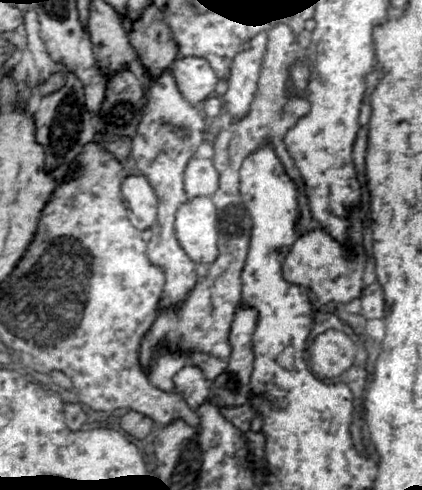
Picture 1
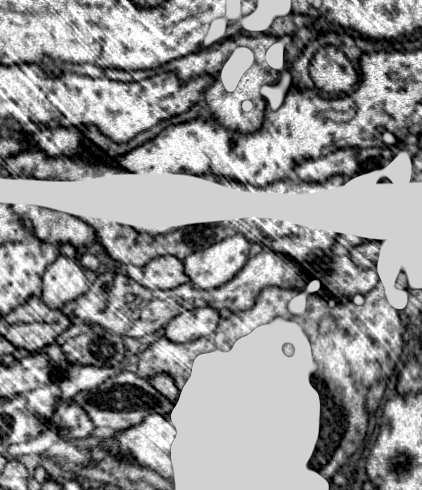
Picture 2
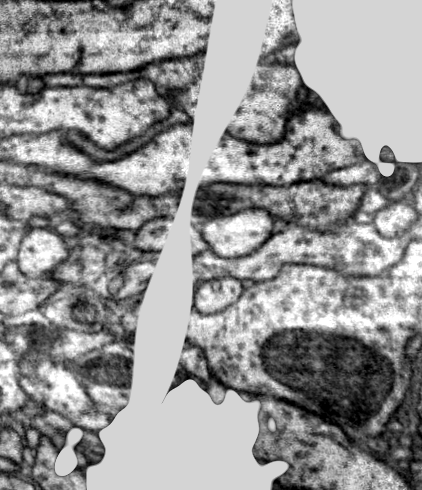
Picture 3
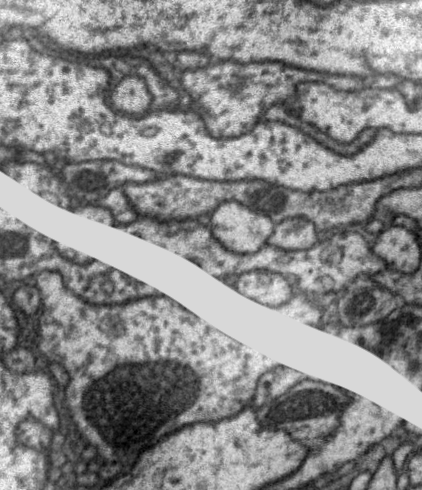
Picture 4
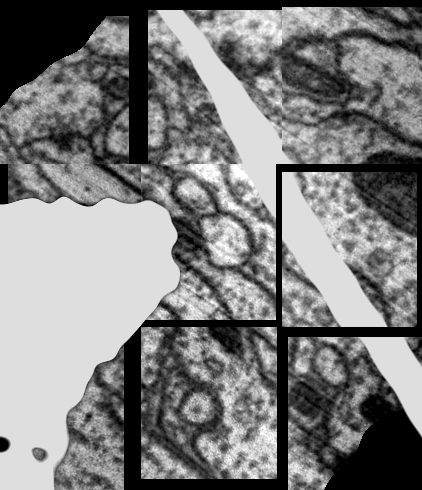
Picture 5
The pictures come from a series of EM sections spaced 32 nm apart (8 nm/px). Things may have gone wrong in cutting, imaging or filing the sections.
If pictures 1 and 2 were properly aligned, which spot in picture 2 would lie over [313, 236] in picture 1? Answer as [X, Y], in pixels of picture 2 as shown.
[216, 104]

